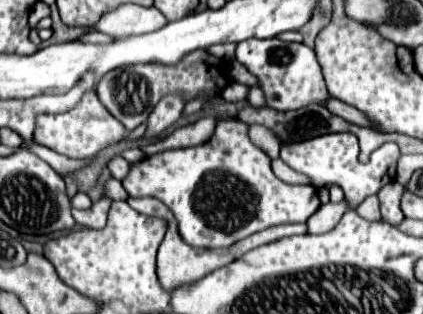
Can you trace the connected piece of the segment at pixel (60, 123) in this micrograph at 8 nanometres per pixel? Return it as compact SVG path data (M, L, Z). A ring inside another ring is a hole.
M91 89L87 91L81 101L65 111L65 113L41 113L37 115L37 127L33 133L33 139L39 145L45 145L61 155L73 157L73 159L85 159L85 157L93 157L97 155L101 149L121 141L127 135L125 125L121 125L121 121L117 121L107 109L105 105L99 101L97 91Z

